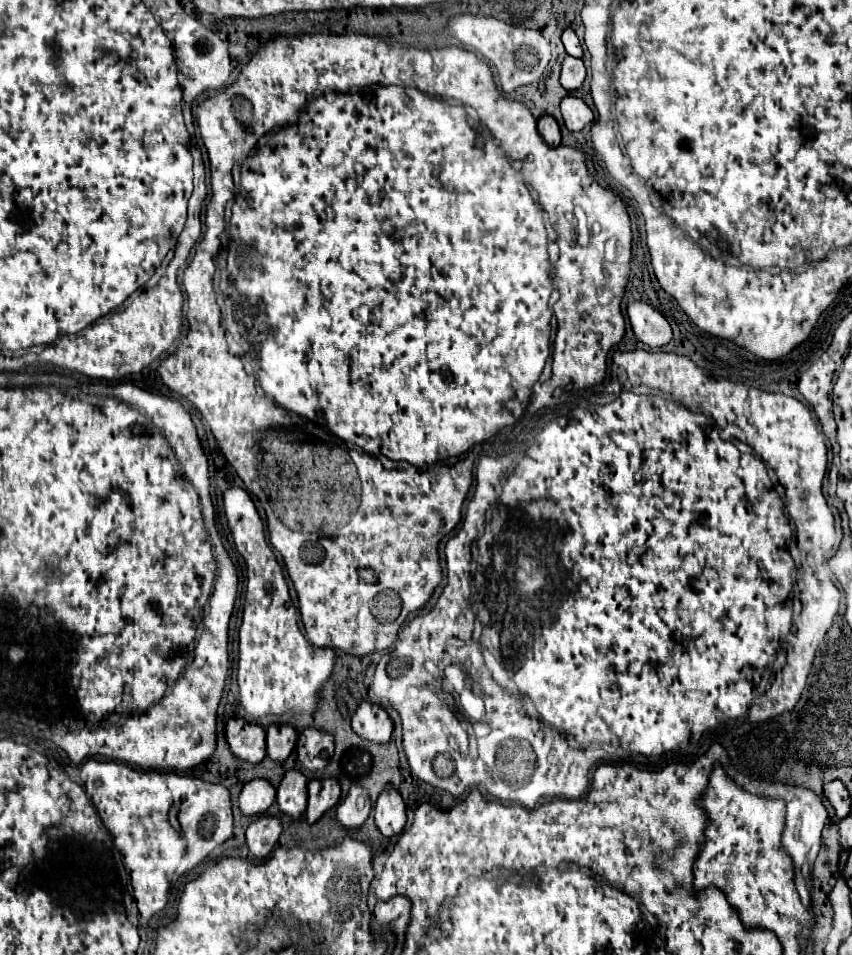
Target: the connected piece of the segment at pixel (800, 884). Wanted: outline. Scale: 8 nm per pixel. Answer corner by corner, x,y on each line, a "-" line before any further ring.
724,769
728,773
728,777
746,793
764,797
764,799
782,799
786,803
786,825
782,831
782,847
786,849
786,853
792,857
794,861
794,883
800,895
800,901
810,907
810,891
808,891
808,879
802,875
802,865
808,863
810,867
814,865
814,859
820,851
820,833
824,829
824,823
828,819
828,813
820,801
818,795
812,795
812,791
804,789
804,787
784,787
784,785
776,785
776,783
760,783
758,779
744,779
744,775
732,775
732,769

